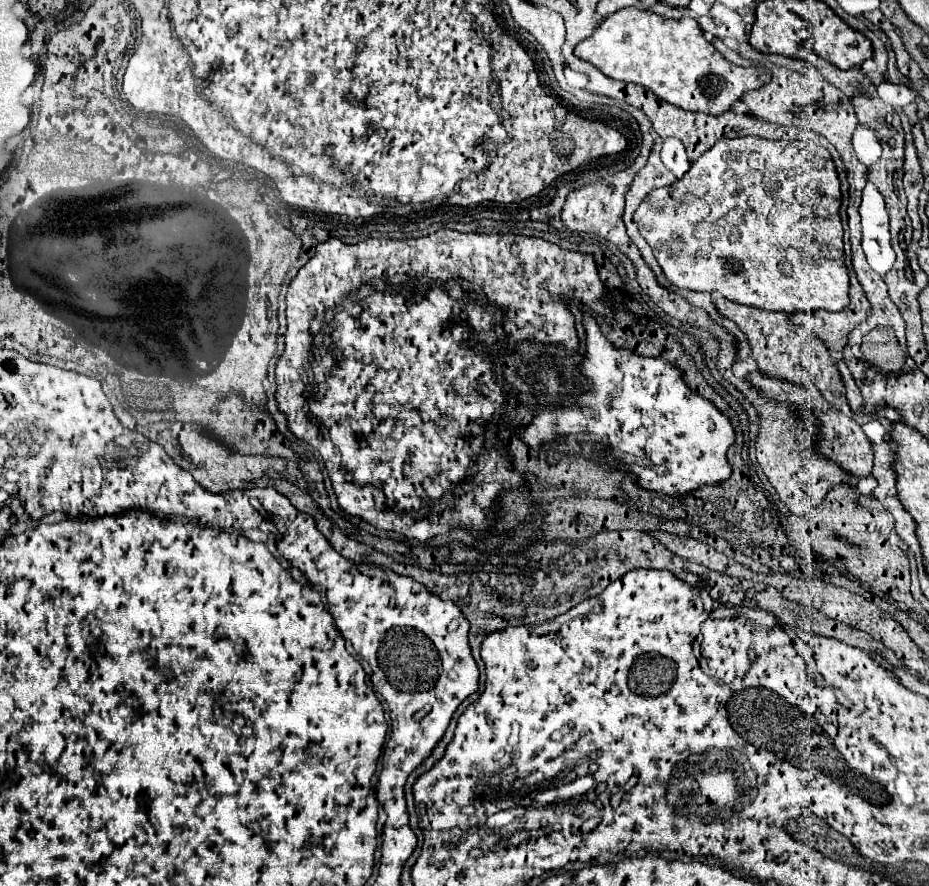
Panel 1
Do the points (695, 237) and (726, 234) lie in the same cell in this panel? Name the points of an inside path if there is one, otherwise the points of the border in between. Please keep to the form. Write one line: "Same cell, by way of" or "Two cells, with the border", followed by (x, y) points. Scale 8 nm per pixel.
Same cell, by way of (710, 228)

